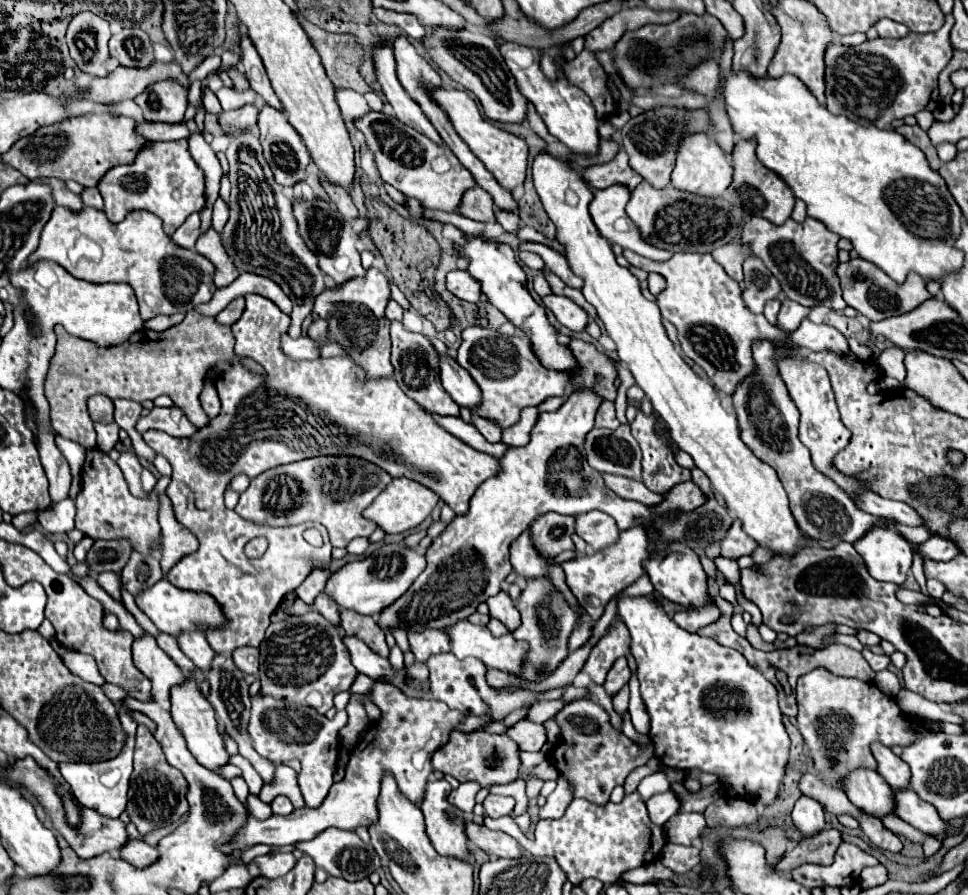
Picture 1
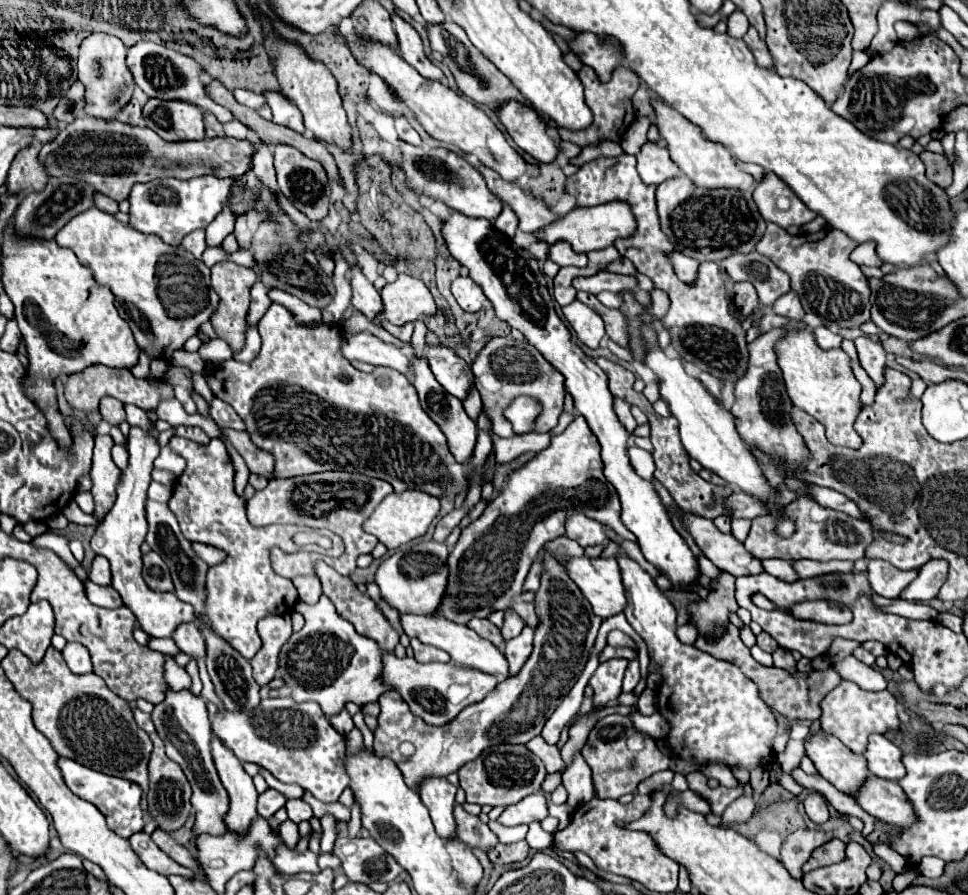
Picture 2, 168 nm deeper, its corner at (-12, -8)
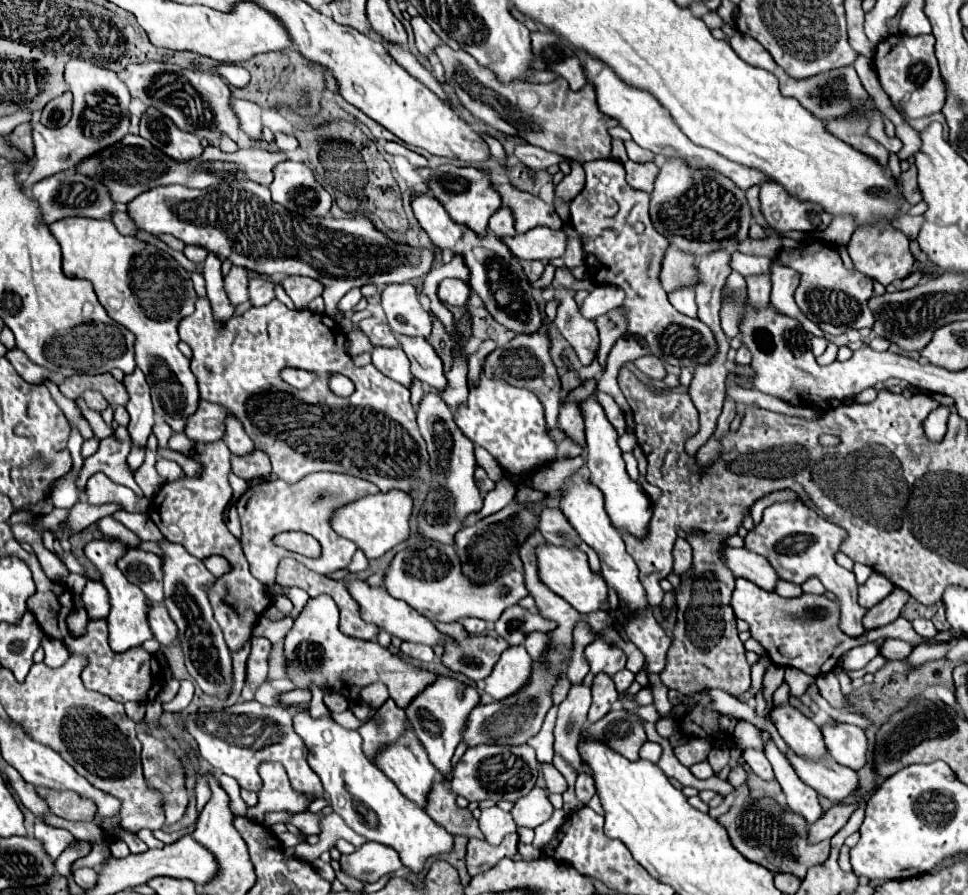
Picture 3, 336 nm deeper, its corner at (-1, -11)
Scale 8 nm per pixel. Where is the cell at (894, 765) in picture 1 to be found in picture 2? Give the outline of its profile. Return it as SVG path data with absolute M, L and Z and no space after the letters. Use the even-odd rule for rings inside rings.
M878 733L870 735L866 751L862 753L862 757L868 763L870 773L876 777L896 781L906 773L906 769L900 761L902 751L894 743L890 743L884 735L878 735Z

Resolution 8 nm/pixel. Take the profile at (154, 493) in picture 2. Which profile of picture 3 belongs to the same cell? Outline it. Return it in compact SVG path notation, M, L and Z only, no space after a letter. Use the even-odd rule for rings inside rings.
M131 446L130 453L127 457L127 463L132 471L135 471L143 463L145 458L144 449Z

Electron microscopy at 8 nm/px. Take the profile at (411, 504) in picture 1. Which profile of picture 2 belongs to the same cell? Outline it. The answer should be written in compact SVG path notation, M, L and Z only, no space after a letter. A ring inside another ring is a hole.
M404 491L404 493L390 493L382 499L382 503L374 509L374 513L364 521L362 529L374 535L380 543L388 549L396 549L404 543L410 543L416 537L422 537L432 523L432 519L440 511L440 501L424 491Z

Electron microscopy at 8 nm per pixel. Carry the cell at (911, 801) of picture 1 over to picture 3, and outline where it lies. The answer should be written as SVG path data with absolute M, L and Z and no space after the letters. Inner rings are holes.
M789 752L787 758L805 784L809 784L821 796L829 798L835 804L847 802L847 798L853 796L859 788L857 772L847 766L837 764L835 760L811 762L811 760L803 760L795 756L793 752Z

